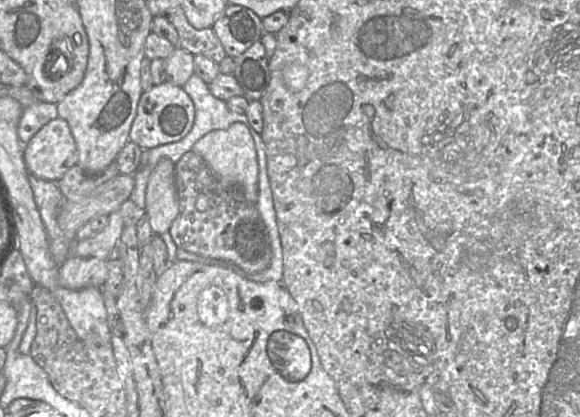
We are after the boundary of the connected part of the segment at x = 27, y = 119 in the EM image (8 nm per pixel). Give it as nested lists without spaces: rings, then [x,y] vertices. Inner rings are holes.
[[[38,103],[23,110],[18,126],[18,137],[22,144],[31,138],[48,122],[58,118],[57,104]]]

